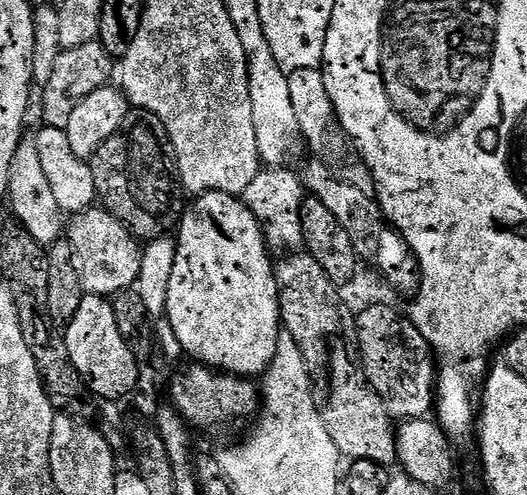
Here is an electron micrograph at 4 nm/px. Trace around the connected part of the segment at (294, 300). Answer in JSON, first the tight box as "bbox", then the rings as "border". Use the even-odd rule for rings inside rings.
{"bbox":[274,250,340,356],"border":[[[304,250],[281,262],[279,260],[274,271],[279,286],[281,325],[298,343],[304,355],[314,356],[323,350],[324,338],[334,333],[340,324],[340,314],[333,294],[336,287],[324,268]]]}

